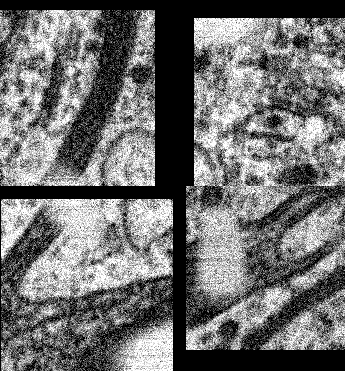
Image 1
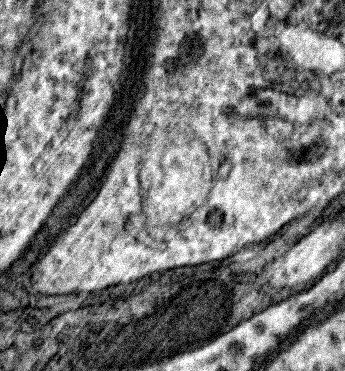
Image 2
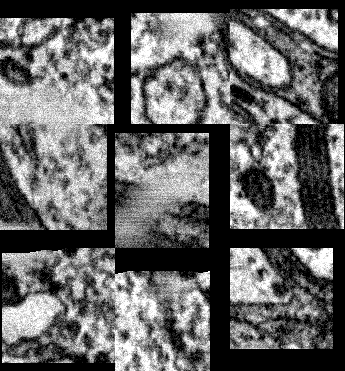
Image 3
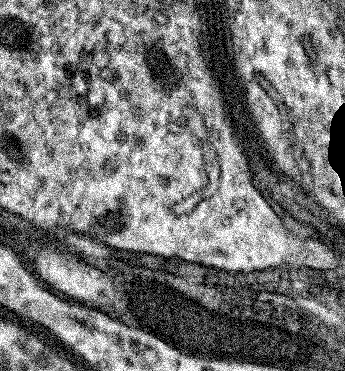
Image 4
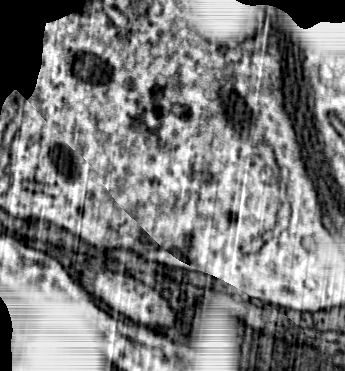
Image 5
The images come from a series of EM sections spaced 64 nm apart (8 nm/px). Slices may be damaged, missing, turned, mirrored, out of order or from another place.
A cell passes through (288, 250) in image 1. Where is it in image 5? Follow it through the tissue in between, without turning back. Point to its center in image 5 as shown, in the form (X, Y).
(140, 304)

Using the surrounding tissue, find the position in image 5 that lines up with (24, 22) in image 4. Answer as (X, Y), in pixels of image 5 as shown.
(97, 56)

